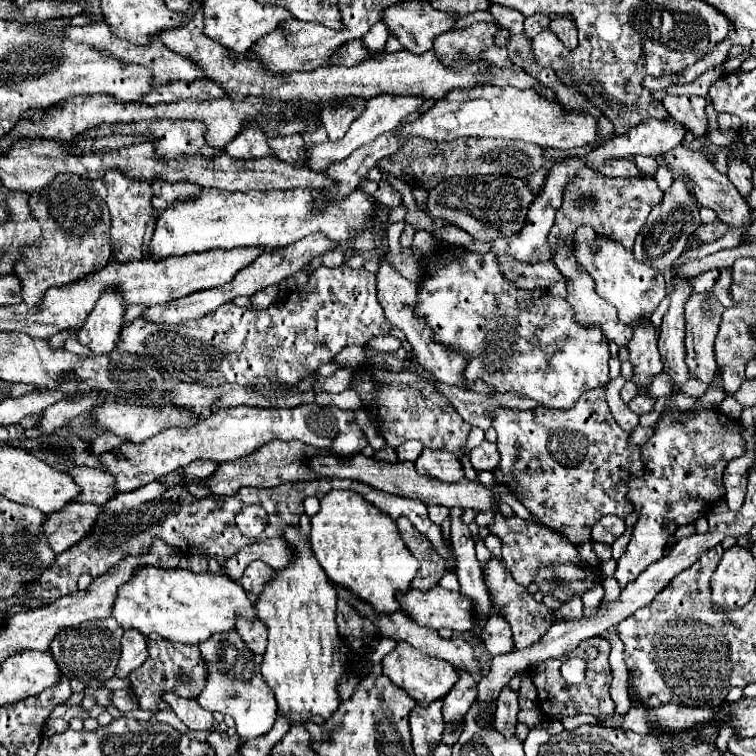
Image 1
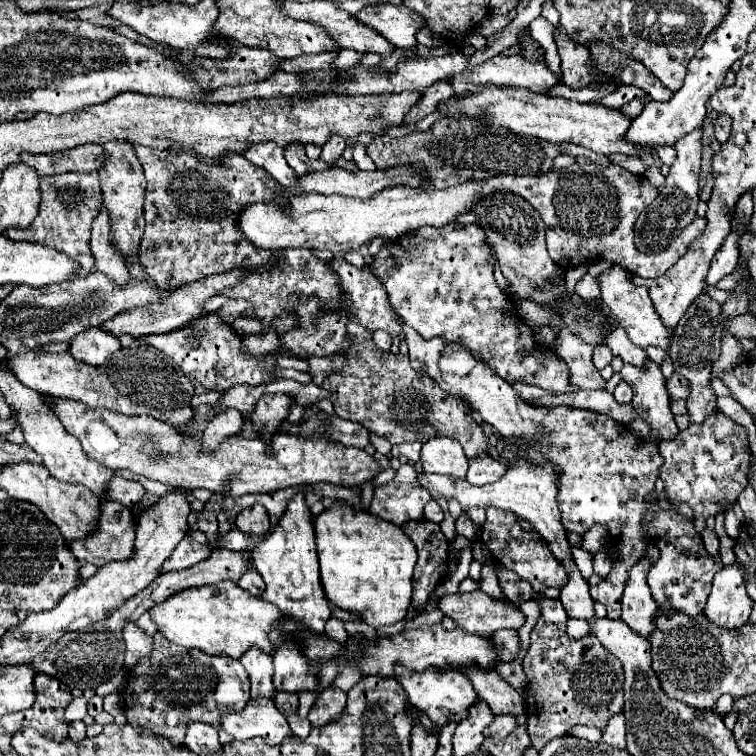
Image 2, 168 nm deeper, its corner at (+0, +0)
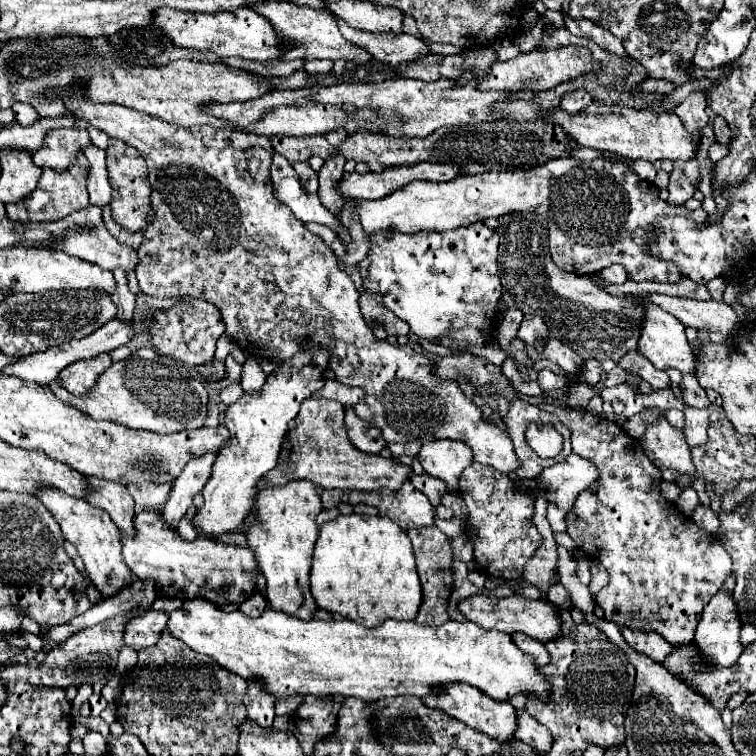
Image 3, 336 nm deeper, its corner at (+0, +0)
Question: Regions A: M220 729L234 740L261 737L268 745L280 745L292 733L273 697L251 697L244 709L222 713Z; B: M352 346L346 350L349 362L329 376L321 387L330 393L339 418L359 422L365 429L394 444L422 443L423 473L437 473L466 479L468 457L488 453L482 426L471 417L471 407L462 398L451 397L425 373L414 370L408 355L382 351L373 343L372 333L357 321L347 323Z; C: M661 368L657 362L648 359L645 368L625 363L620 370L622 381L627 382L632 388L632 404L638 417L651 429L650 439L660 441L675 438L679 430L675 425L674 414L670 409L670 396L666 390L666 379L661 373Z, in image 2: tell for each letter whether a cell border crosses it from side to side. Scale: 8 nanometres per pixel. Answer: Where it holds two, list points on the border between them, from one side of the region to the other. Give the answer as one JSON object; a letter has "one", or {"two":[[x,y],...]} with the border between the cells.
{"A":"one","B":{"two":[[422,443],[435,436],[448,436],[461,446],[463,453],[467,457]]},"C":"one"}

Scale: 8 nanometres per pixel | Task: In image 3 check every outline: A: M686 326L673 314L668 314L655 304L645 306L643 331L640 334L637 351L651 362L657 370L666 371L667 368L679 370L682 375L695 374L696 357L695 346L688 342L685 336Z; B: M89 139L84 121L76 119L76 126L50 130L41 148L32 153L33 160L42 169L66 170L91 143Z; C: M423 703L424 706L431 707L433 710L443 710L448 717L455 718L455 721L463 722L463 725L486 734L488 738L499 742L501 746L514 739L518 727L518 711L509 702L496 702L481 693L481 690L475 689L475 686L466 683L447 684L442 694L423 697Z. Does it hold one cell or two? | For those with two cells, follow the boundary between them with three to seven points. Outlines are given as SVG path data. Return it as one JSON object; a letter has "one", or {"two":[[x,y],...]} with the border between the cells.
{"A":"one","B":"one","C":"one"}

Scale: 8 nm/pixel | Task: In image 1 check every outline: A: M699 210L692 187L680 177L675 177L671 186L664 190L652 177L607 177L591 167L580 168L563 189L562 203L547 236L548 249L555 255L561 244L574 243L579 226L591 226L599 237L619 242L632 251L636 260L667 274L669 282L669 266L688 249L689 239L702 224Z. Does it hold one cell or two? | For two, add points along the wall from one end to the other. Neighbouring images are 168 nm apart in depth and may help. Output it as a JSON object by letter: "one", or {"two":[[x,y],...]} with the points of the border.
{"A":{"two":[[665,190],[648,212],[642,226],[635,235],[632,250]]}}

